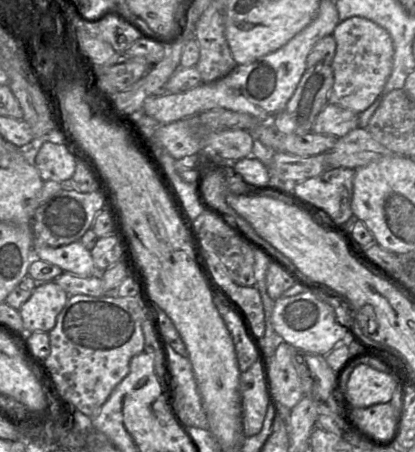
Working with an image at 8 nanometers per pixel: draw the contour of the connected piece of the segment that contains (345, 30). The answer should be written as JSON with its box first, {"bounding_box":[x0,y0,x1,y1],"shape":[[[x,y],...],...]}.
{"bounding_box":[328,16,394,113],"shape":[[[359,16],[339,22],[332,36],[336,41],[336,52],[331,62],[334,82],[328,102],[361,113],[380,95],[391,74],[394,56],[392,38],[383,27]]]}

